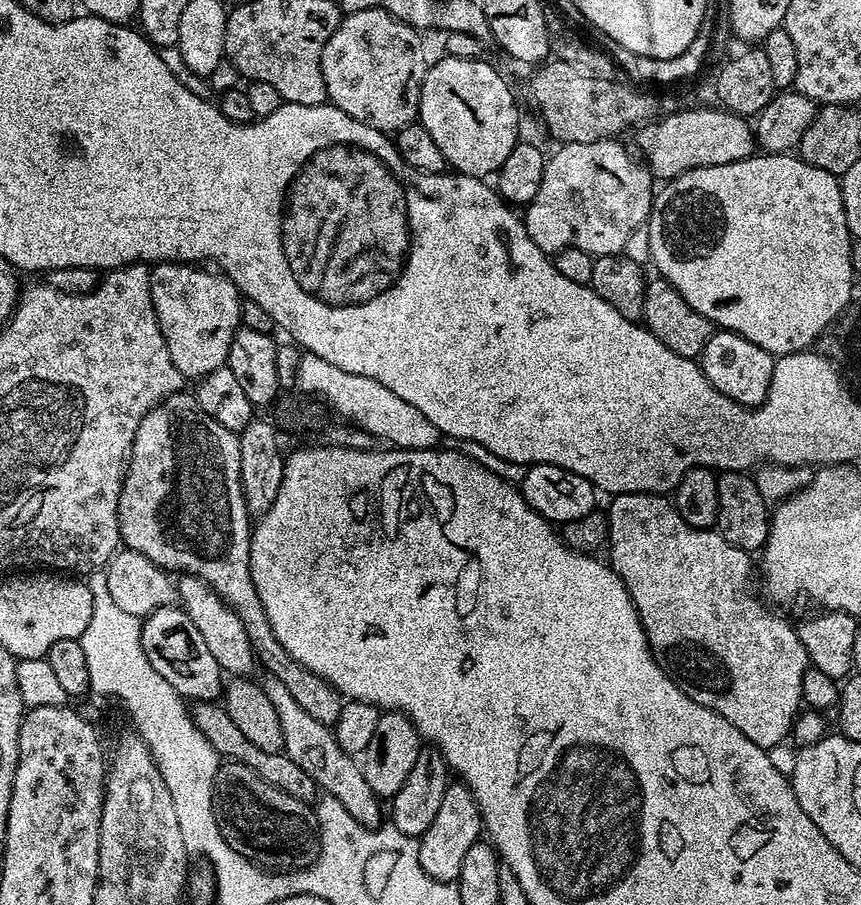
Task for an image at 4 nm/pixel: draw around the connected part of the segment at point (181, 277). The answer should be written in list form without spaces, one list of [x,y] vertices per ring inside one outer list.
[[[160,262],[151,269],[151,273],[150,298],[156,311],[158,326],[162,330],[162,338],[166,338],[166,350],[170,350],[170,362],[174,362],[174,366],[185,378],[199,378],[225,367],[230,354],[230,342],[234,342],[234,334],[242,327],[242,297],[234,282],[230,282],[219,271],[193,266],[188,262]]]

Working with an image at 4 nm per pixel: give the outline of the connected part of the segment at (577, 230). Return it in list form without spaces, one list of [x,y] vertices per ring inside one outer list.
[[[619,139],[598,142],[560,144],[557,152],[547,157],[542,174],[542,186],[538,194],[523,209],[522,219],[534,246],[543,252],[555,254],[563,248],[586,250],[594,258],[598,256],[621,255],[634,230],[645,227],[652,212],[654,199],[654,177],[635,155],[631,156],[620,145]]]

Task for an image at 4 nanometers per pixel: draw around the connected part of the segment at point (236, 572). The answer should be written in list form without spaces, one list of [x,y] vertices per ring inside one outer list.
[[[181,390],[173,396],[167,396],[163,402],[153,406],[142,418],[138,434],[128,453],[128,462],[124,470],[124,484],[118,498],[118,526],[120,539],[125,549],[146,554],[150,562],[157,564],[169,574],[197,576],[206,582],[238,614],[246,626],[246,638],[254,650],[261,669],[269,676],[278,678],[286,685],[286,691],[294,697],[294,702],[318,718],[318,722],[335,725],[342,697],[331,684],[321,676],[306,670],[274,638],[266,610],[258,598],[258,590],[250,574],[250,546],[252,545],[253,525],[248,524],[250,513],[244,504],[244,491],[240,485],[240,437],[226,430],[202,406],[198,406],[191,391]]]

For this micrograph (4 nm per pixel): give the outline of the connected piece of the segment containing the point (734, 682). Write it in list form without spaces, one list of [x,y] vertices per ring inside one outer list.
[[[622,492],[613,495],[611,500],[612,505],[606,508],[608,518],[606,553],[608,552],[609,556],[607,559],[610,561],[611,568],[622,578],[622,582],[634,602],[636,613],[644,627],[644,637],[648,639],[648,648],[652,652],[652,657],[660,661],[660,667],[676,683],[678,690],[682,690],[682,694],[694,698],[694,702],[698,702],[698,706],[706,706],[717,712],[722,718],[726,718],[726,722],[730,722],[730,726],[734,726],[742,734],[746,734],[746,738],[750,738],[750,742],[754,742],[759,748],[767,750],[775,744],[787,741],[792,725],[796,723],[796,717],[802,711],[802,674],[810,665],[806,646],[802,646],[795,627],[791,623],[788,625],[778,613],[771,612],[771,610],[776,610],[769,607],[758,595],[757,581],[756,584],[752,581],[752,572],[754,576],[753,557],[749,553],[743,552],[738,546],[726,542],[726,538],[722,538],[722,534],[712,528],[690,526],[678,514],[675,503],[667,495],[650,492]]]

